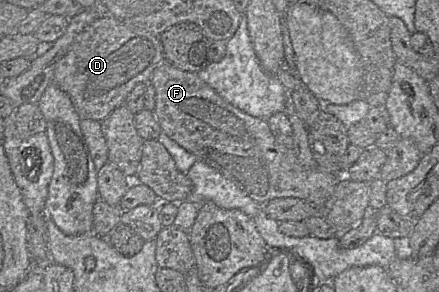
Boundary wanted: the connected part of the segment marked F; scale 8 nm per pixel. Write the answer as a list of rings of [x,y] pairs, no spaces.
[[[160,63],[149,82],[155,88],[153,110],[162,131],[181,147],[218,171],[258,204],[273,198],[294,197],[323,212],[333,193],[337,176],[303,167],[293,148],[279,144],[267,120],[250,116],[224,100],[195,72]]]

